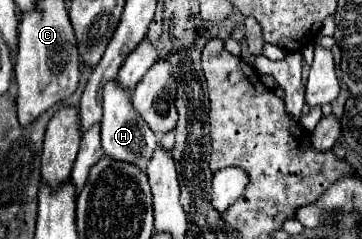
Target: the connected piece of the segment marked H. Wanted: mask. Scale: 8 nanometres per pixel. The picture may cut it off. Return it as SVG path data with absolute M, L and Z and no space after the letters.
M110 81L104 87L104 97L102 97L102 107L104 107L104 117L102 117L102 149L108 159L114 161L124 161L132 163L134 167L140 167L140 171L146 173L148 169L148 159L152 159L152 151L156 151L156 135L150 131L150 127L140 119L140 115L134 111L130 97L122 91L118 81Z

